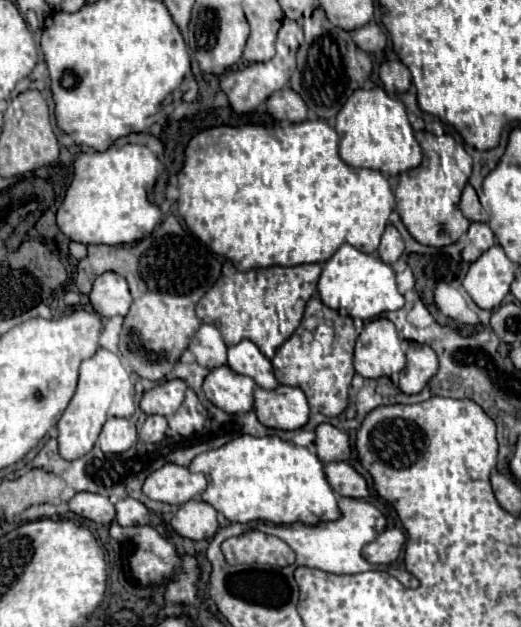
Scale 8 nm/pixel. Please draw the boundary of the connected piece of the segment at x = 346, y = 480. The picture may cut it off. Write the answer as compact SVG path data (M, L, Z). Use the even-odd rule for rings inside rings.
M330 462L330 464L326 464L324 474L336 494L346 496L346 498L356 498L356 500L362 500L368 496L366 480L350 464Z

